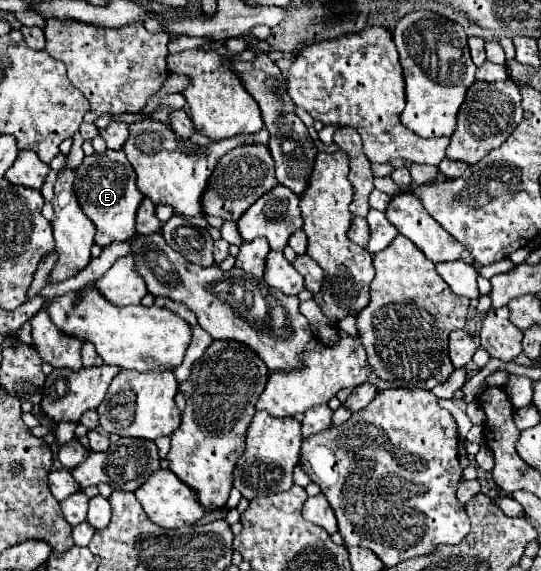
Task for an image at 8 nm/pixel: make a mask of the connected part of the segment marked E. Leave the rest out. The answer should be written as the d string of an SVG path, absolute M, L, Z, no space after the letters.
M122 151L92 153L90 157L84 157L82 165L74 169L74 173L74 193L78 197L78 203L84 215L96 227L94 243L100 247L108 247L112 241L128 241L136 233L136 209L144 195L136 187L136 175L126 155Z

